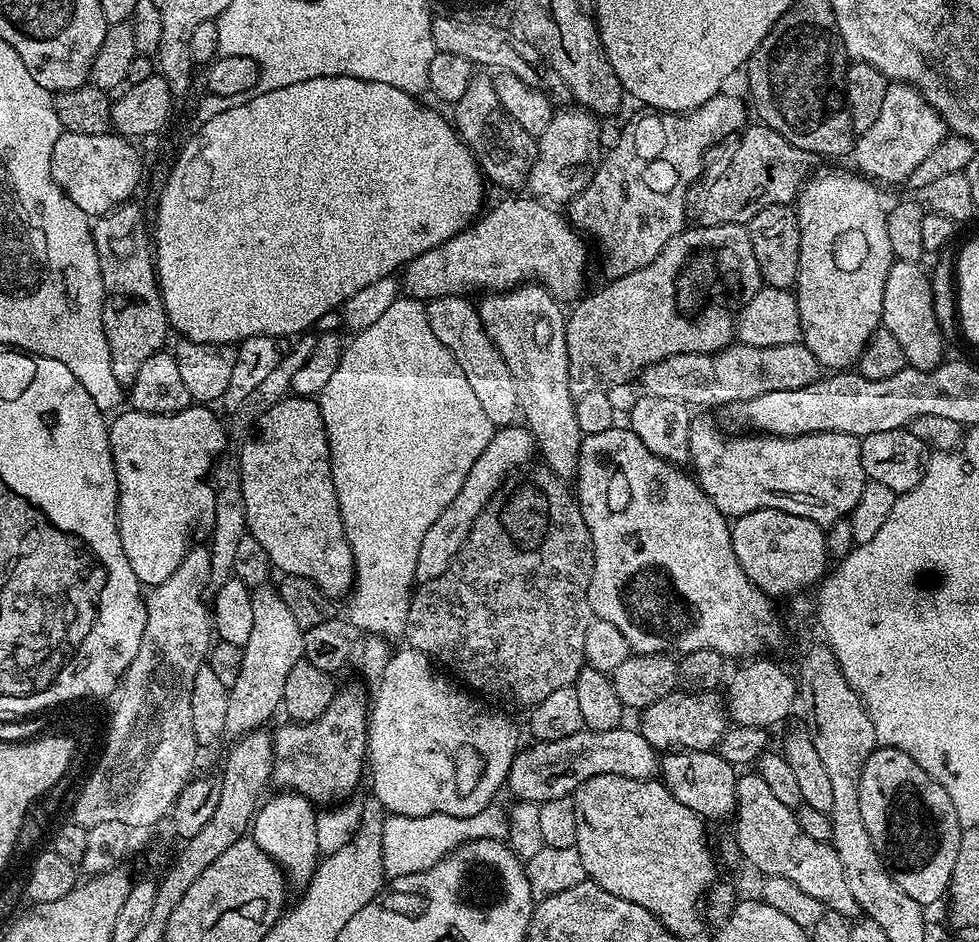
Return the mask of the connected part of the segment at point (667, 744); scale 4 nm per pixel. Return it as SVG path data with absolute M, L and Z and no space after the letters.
M682 692L666 694L639 713L638 731L650 746L658 750L691 750L710 752L724 739L724 731L730 727L730 717L723 699L716 692Z

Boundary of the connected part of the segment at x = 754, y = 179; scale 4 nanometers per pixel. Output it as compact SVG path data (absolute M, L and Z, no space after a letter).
M754 124L743 129L739 137L740 145L733 150L724 173L709 186L708 193L704 196L704 205L700 208L701 225L747 225L748 221L770 206L791 205L799 197L801 189L809 179L809 157L806 153L786 142L782 134L778 134L767 124Z

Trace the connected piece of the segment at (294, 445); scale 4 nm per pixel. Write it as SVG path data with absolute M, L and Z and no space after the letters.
M289 394L283 400L279 400L274 406L270 406L270 410L266 410L257 418L254 431L248 438L249 440L241 446L240 453L238 453L242 498L246 502L247 535L258 538L258 542L264 547L266 554L270 554L270 562L277 573L284 576L301 576L306 578L310 582L317 584L326 595L333 598L339 598L339 596L341 598L347 597L351 593L352 585L356 579L356 567L354 566L354 554L350 550L350 542L346 538L346 530L344 529L342 514L338 506L338 494L334 490L334 478L332 477L332 467L330 466L330 446L328 445L326 426L322 422L319 403L307 396Z

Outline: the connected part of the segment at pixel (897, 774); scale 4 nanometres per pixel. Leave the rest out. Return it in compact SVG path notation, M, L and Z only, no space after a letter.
M878 746L862 766L858 802L862 802L862 822L866 822L870 842L874 842L874 850L878 850L894 882L922 906L936 904L943 896L945 899L954 862L958 862L962 831L950 794L910 754Z

